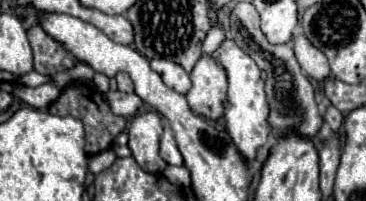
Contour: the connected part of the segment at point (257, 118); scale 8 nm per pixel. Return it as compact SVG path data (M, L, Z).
M224 39L220 47L212 53L214 61L218 61L226 75L228 75L228 103L226 103L226 123L228 123L228 133L232 141L236 143L238 151L248 159L256 159L256 149L262 147L268 137L270 137L270 127L268 127L268 103L266 103L266 93L264 93L264 81L262 81L262 71L260 67L252 61L252 57L242 51L232 39Z

